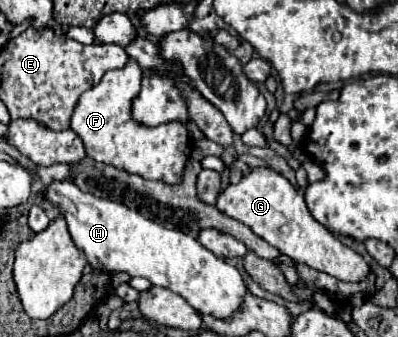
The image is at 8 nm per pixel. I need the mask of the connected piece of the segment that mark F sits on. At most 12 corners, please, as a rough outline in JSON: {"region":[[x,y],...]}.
{"region":[[134,58],[80,96],[72,130],[90,158],[176,184],[186,124],[136,124]]}

